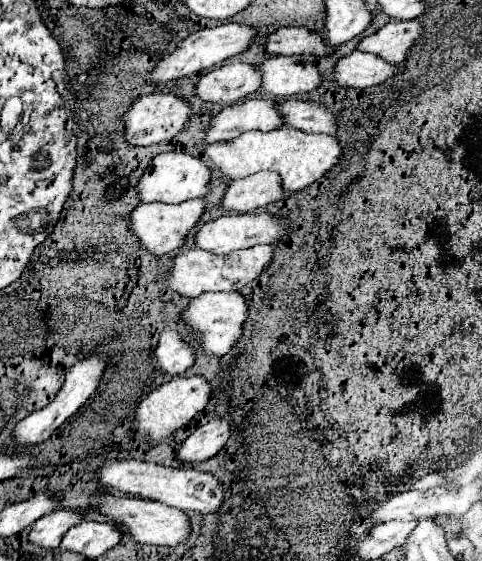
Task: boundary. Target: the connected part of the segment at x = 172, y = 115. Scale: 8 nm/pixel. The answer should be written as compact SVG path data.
M172 93L142 95L122 115L122 123L124 123L124 137L122 139L128 145L154 145L160 141L170 141L176 133L182 131L182 127L186 125L190 115L192 115L192 109L188 107L188 103L178 99Z

